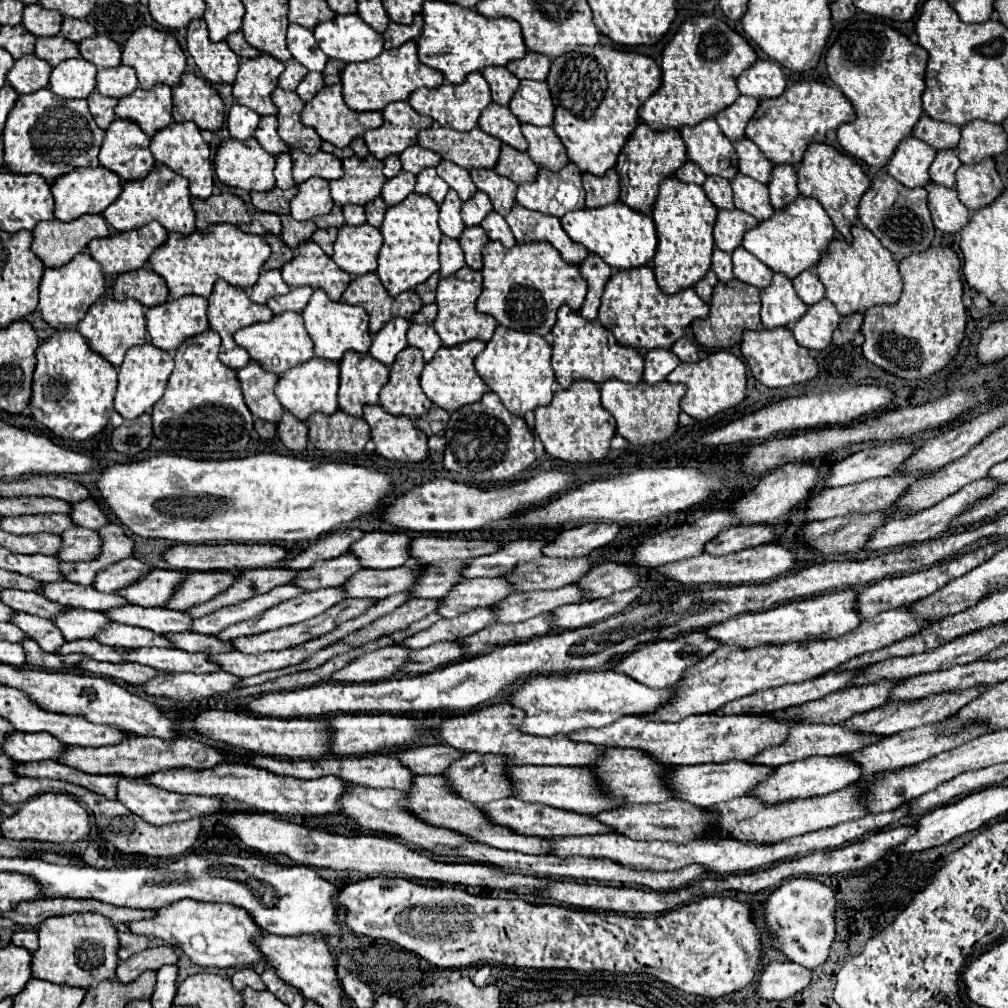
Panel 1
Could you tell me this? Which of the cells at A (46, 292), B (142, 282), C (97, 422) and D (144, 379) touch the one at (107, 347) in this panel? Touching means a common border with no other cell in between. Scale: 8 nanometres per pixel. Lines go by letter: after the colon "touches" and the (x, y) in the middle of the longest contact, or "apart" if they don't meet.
A: touches (88, 309)
B: touches (133, 298)
C: touches (95, 351)
D: touches (128, 349)

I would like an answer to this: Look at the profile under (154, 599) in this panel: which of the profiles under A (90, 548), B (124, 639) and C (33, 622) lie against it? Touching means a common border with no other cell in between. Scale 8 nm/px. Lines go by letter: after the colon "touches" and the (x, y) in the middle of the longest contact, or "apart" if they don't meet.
A: apart
B: apart
C: apart

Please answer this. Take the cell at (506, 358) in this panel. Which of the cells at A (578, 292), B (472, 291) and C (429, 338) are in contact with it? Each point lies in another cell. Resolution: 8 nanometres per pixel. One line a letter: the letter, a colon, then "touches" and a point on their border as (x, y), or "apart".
A: touches (520, 330)
B: touches (492, 334)
C: apart

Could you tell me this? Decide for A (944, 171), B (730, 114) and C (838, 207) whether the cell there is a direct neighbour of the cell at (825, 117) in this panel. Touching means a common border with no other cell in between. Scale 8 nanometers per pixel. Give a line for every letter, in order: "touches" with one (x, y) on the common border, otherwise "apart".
A: apart
B: touches (746, 125)
C: touches (806, 150)

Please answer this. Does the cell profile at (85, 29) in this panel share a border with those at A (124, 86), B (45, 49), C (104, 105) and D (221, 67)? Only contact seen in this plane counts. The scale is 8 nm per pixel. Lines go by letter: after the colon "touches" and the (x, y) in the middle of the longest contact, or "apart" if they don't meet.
A: apart
B: touches (68, 39)
C: apart
D: apart

